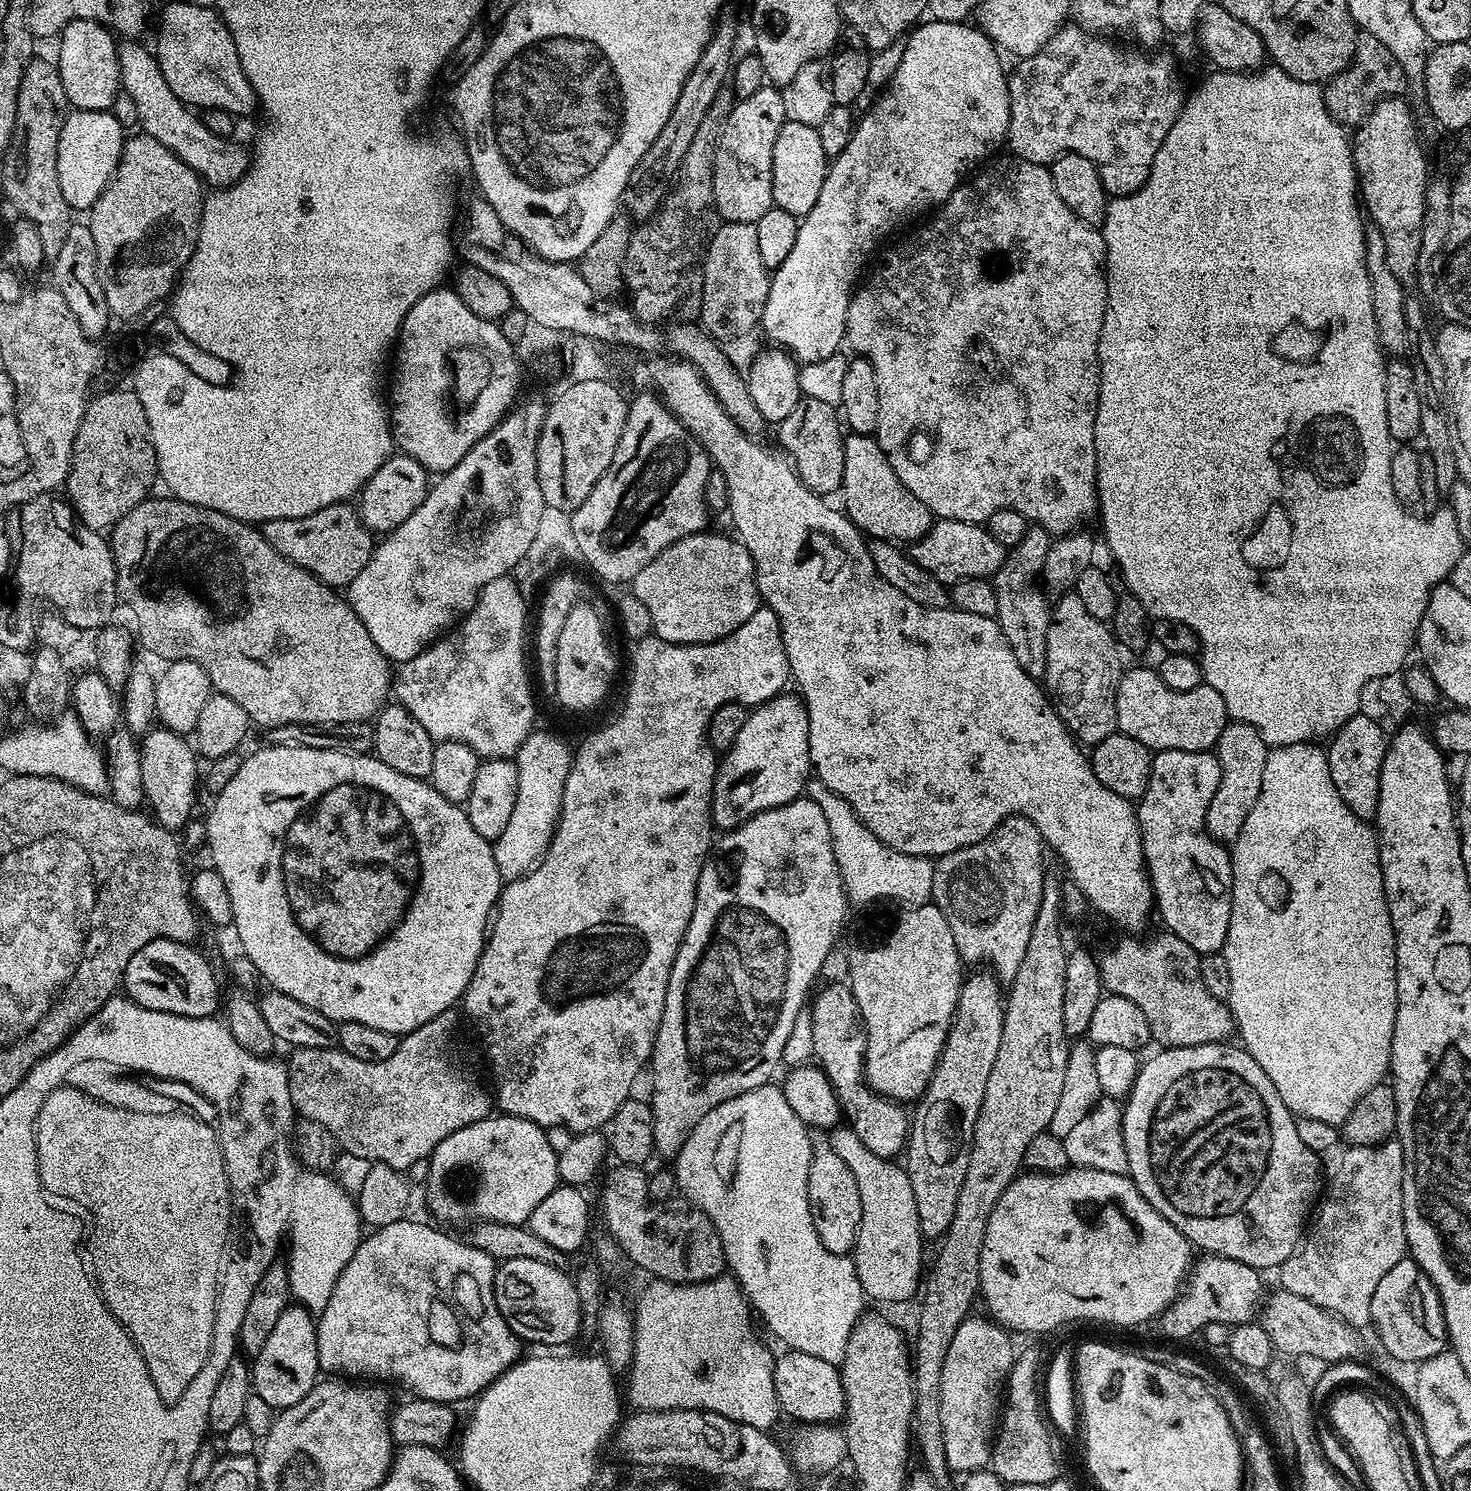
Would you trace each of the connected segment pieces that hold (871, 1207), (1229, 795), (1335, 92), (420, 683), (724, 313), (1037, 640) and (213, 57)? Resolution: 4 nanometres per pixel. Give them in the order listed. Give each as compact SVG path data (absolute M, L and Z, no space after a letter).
M846 1124L837 1125L828 1134L828 1141L831 1148L838 1154L838 1157L846 1162L852 1170L858 1194L861 1202L861 1220L857 1240L854 1244L852 1257L856 1264L856 1273L859 1282L862 1283L865 1297L886 1304L896 1304L910 1299L919 1291L924 1265L922 1266L922 1246L924 1239L918 1226L918 1210L914 1201L914 1190L910 1184L907 1171L900 1165L896 1166L895 1161L882 1159L871 1153L858 1134Z
M1230 722L1222 730L1214 749L1214 755L1222 770L1222 778L1204 819L1204 829L1212 839L1228 846L1238 838L1250 810L1254 810L1254 802L1258 802L1258 790L1262 790L1262 774L1266 770L1269 751L1269 744L1254 726Z
M1360 32L1356 42L1356 53L1352 63L1343 68L1336 76L1323 85L1322 91L1326 110L1343 124L1345 129L1352 130L1361 124L1372 112L1372 107L1380 100L1396 98L1406 88L1406 77L1402 66L1390 54L1390 50L1374 38L1374 34Z
M511 575L494 578L494 582L490 582L480 591L480 598L476 601L476 605L459 624L455 625L443 638L429 644L417 656L399 665L394 676L395 699L406 710L410 710L410 714L414 714L414 718L418 718L418 722L422 722L422 730L429 732L433 741L453 740L454 742L462 742L473 748L480 757L490 760L515 757L516 751L522 746L522 742L529 732L533 731L535 724L532 723L536 720L536 704L532 701L532 688L528 685L528 668L524 665L524 596L520 593L520 588L515 582L517 583Z
M724 222L713 231L707 248L704 250L702 271L698 281L698 295L700 297L700 310L698 313L699 327L703 328L713 340L736 340L744 336L753 327L759 325L770 283L770 270L762 262L762 254L758 251L758 230L755 224L746 222Z
M1039 526L1029 527L1026 538L1022 538L1018 546L1007 549L1004 564L994 577L998 594L998 610L994 619L999 624L1006 642L1010 642L1010 650L1014 658L1018 658L1018 666L1022 666L1026 674L1035 678L1044 675L1046 636L1052 621L1050 600L1048 604L1047 598L1049 597L1041 584L1049 547L1050 534L1048 531Z
M172 2L160 18L154 55L175 96L196 110L226 110L234 118L256 112L259 100L242 70L237 46L215 7Z

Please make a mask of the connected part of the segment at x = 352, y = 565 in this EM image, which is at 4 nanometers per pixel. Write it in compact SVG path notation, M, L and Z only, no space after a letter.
M351 503L331 504L322 510L314 510L314 514L306 514L302 518L278 518L277 520L267 520L262 525L264 540L282 554L290 562L302 566L302 570L311 572L313 576L320 579L323 584L337 590L343 589L358 574L362 574L362 566L370 562L372 549L374 547L373 533L368 531L368 527L360 520L359 511Z

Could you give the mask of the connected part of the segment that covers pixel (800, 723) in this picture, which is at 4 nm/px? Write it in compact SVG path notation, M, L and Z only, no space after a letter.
M781 694L765 704L755 705L746 718L746 726L734 738L734 746L723 753L716 769L716 781L712 787L712 822L717 829L733 830L745 824L757 812L765 812L786 802L799 800L805 795L805 785L812 772L810 758L810 722L808 708L799 695Z

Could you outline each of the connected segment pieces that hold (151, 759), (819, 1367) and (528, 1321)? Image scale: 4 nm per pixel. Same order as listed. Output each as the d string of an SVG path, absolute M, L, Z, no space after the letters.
M153 726L149 729L147 733L142 737L139 741L140 745L140 761L142 762L142 790L144 791L144 799L146 801L147 807L152 807L151 815L154 817L157 824L161 824L162 827L167 828L169 830L183 830L189 824L189 821L193 819L194 814L192 811L196 808L196 788L198 792L198 772L196 776L196 760L198 761L197 753L194 751L193 745L191 743L188 744L183 735L179 732L175 732L174 730L170 730L169 728L163 726Z
M791 1350L783 1354L785 1356L775 1357L772 1366L774 1394L778 1394L781 1413L802 1420L806 1426L839 1421L844 1416L844 1387L839 1367L822 1362L822 1358L813 1358L811 1354Z
M529 1258L505 1260L496 1269L496 1300L502 1318L521 1341L532 1344L568 1344L580 1336L580 1308L578 1294L575 1293L573 1277L559 1272L556 1264L530 1261Z

